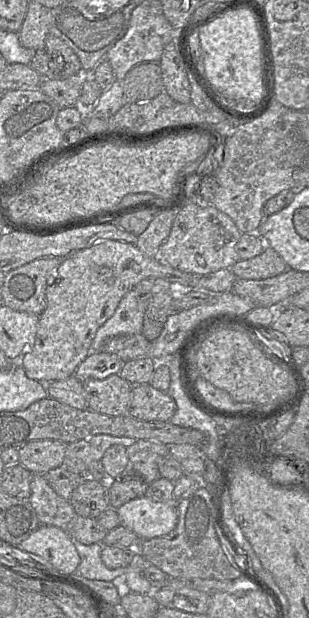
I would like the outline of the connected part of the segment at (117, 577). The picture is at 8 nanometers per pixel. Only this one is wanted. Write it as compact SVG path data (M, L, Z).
M75 541L75 547L80 557L76 574L89 580L111 581L121 583L125 568L111 569L105 566L101 559L102 543L90 545Z

